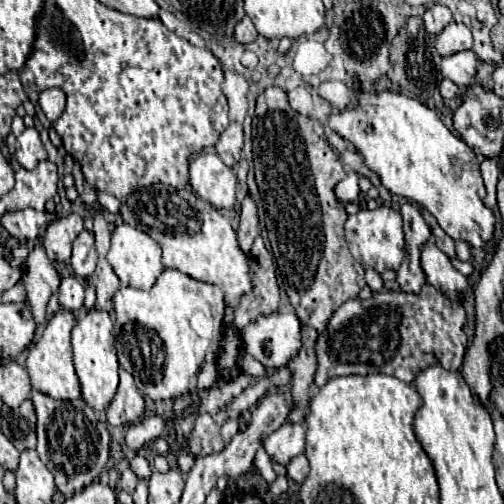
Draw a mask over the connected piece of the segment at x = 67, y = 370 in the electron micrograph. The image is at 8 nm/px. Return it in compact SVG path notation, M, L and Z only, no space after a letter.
M60 311L56 313L44 333L42 339L30 349L28 359L26 359L26 369L30 373L30 381L32 387L44 395L50 395L52 399L68 399L74 401L80 397L80 381L74 373L74 365L72 365L72 345L70 345L70 333L72 327L76 325L76 319L70 311Z

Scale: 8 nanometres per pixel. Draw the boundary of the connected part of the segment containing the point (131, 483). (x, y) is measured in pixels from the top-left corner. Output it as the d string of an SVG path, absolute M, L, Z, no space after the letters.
M130 467L124 469L124 471L122 471L122 477L120 477L120 487L122 487L124 491L128 491L128 493L134 493L136 485L138 485L136 473L134 473Z

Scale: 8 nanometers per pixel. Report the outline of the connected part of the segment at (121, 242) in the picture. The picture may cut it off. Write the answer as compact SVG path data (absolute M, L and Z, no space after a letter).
M126 223L116 225L116 229L112 233L112 245L110 245L106 259L108 259L110 267L114 269L114 273L118 275L118 279L122 281L122 285L136 287L136 289L150 289L156 283L158 275L164 271L160 245L150 235L130 227Z

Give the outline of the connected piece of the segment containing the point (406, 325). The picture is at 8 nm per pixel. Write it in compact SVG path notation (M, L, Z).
M424 285L420 295L404 293L404 291L380 291L374 293L370 299L348 299L342 303L330 317L326 329L316 339L316 375L314 383L322 387L328 379L340 375L370 375L370 373L384 373L392 375L404 383L412 383L414 375L440 361L446 369L460 369L462 359L466 353L466 333L464 333L466 313L460 301L450 301L432 285Z

